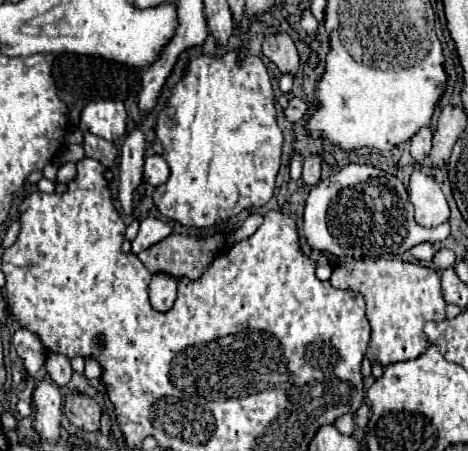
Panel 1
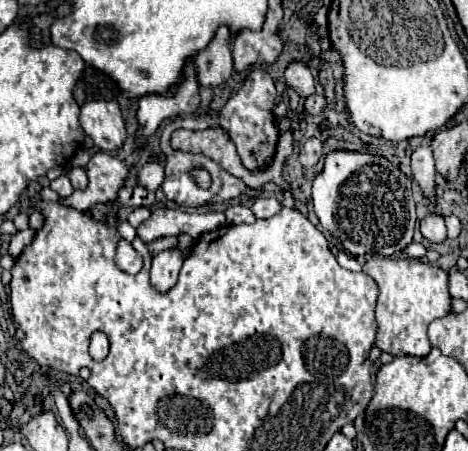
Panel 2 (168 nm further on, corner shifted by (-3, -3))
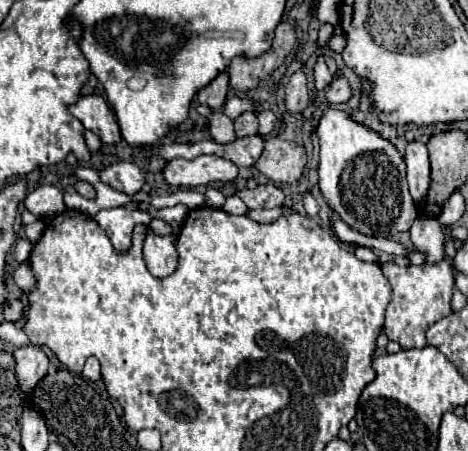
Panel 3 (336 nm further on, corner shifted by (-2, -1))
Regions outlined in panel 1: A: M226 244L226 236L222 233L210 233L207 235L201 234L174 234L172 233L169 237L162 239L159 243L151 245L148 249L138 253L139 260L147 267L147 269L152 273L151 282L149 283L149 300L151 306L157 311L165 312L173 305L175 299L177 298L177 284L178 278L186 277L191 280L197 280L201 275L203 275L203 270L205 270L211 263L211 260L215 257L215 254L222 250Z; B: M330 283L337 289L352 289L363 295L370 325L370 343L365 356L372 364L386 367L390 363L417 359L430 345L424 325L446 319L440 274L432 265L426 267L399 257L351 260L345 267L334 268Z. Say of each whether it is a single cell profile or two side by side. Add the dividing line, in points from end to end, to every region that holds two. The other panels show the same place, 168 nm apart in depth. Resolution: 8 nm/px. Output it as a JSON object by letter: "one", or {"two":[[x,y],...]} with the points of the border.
{"A":{"two":[[152,274],[154,272],[166,271],[177,278]]},"B":"one"}

